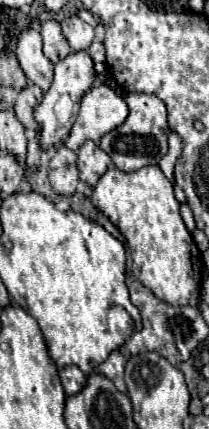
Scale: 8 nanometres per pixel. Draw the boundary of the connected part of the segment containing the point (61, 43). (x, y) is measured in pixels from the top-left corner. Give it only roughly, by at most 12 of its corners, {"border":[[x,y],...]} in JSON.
{"border":[[52,18],[42,24],[44,54],[52,64],[70,54],[62,28]]}

